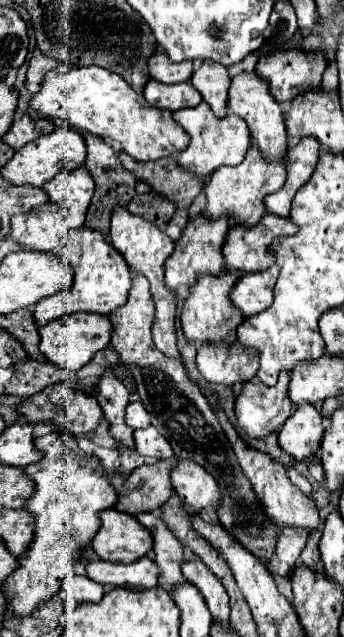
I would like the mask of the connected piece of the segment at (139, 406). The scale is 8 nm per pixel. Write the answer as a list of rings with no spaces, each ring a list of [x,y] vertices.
[[[131,402],[129,406],[127,406],[127,416],[125,416],[125,420],[127,420],[127,424],[133,428],[133,430],[137,430],[137,428],[147,428],[151,422],[149,422],[149,414],[147,414],[147,410],[145,410],[145,406],[143,406],[143,402]]]

